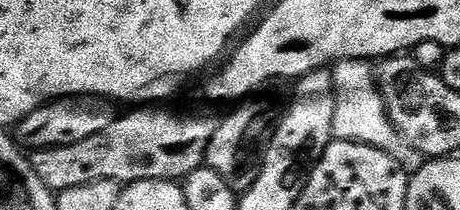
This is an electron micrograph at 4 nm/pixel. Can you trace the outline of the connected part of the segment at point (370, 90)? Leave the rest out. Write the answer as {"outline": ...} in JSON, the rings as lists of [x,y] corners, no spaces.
{"outline":[[[347,58],[344,63],[344,68],[338,68],[333,71],[334,76],[334,95],[338,97],[336,100],[336,112],[334,113],[334,138],[344,141],[344,142],[359,142],[360,144],[364,144],[365,146],[371,146],[372,148],[380,148],[384,152],[388,152],[392,157],[394,157],[400,165],[406,167],[407,171],[413,172],[415,170],[420,169],[423,164],[424,156],[418,150],[413,150],[410,145],[402,139],[402,134],[397,130],[396,127],[392,124],[392,120],[388,116],[388,112],[386,111],[386,105],[384,104],[384,100],[382,99],[381,92],[378,91],[378,84],[376,81],[375,71],[372,69],[371,63],[369,61],[360,59],[360,58]]]}

